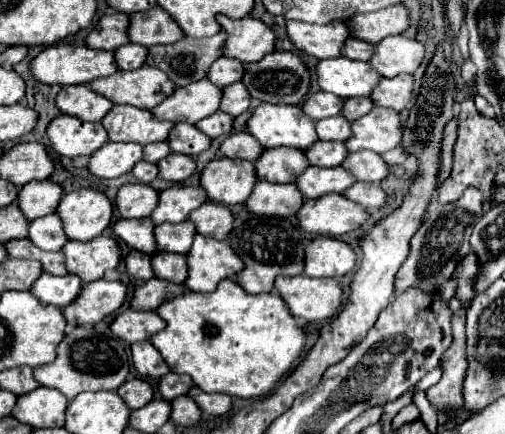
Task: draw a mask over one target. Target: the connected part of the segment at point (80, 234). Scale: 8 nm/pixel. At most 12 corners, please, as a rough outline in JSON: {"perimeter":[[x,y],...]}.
{"perimeter":[[93,189],[65,193],[55,211],[71,241],[105,231],[113,205]]}

